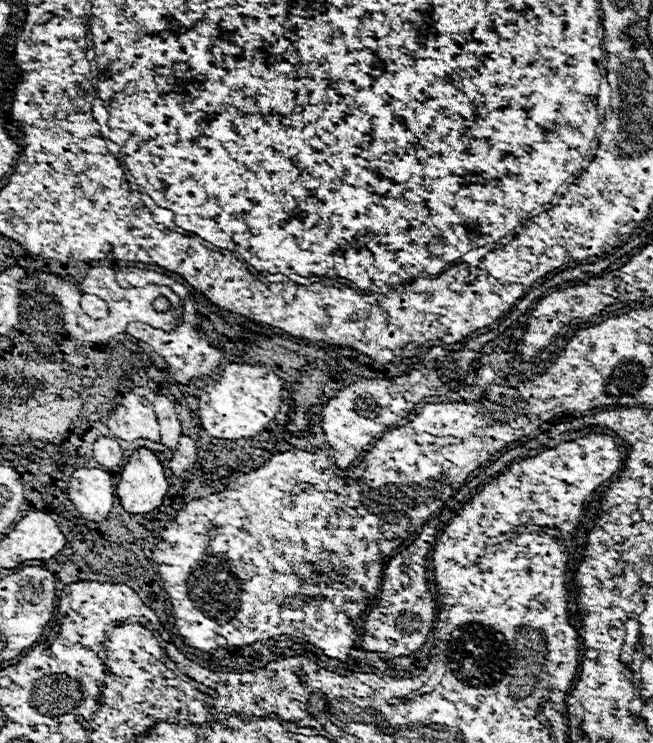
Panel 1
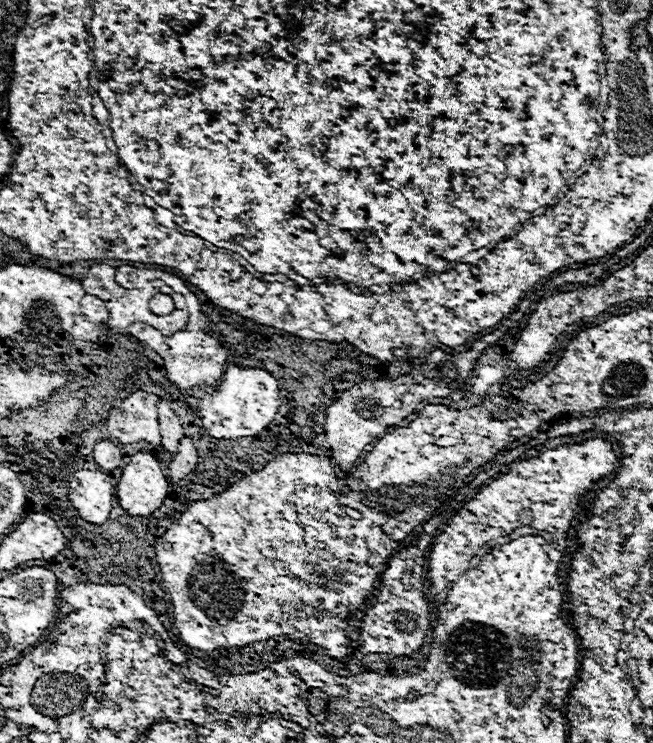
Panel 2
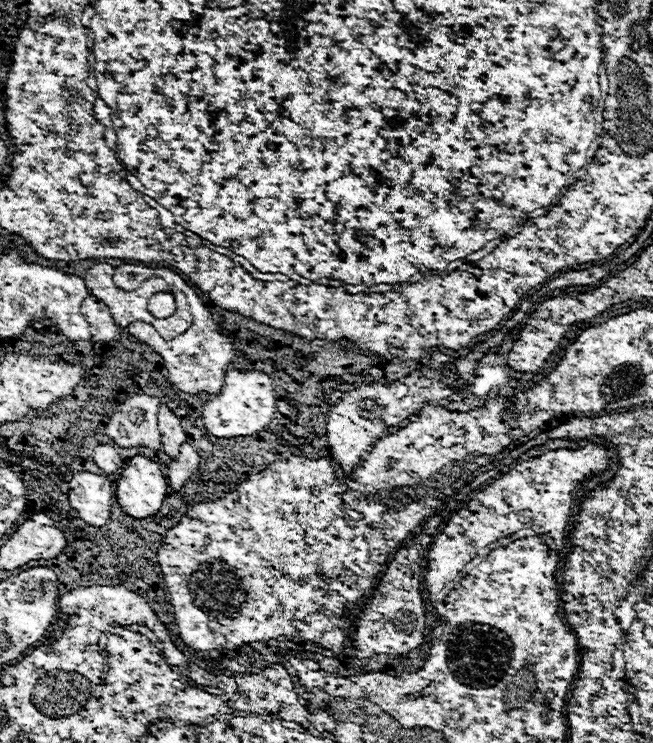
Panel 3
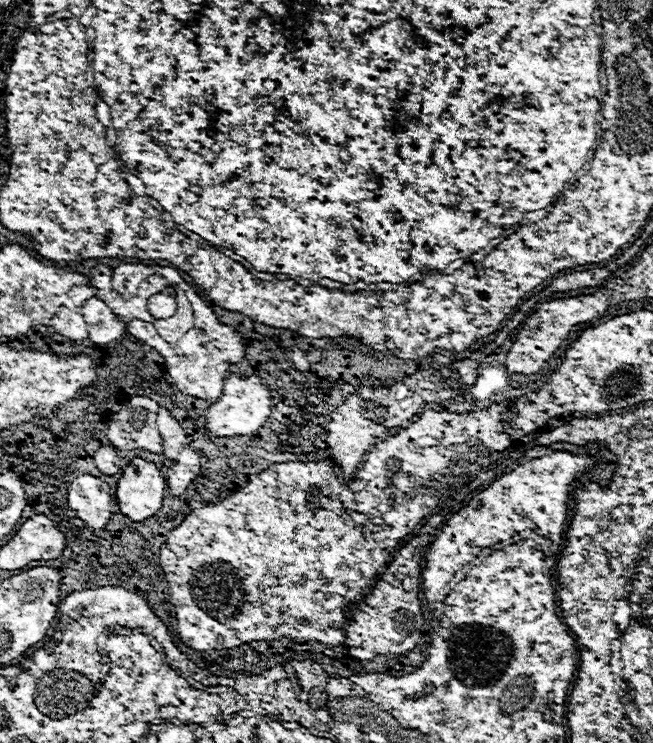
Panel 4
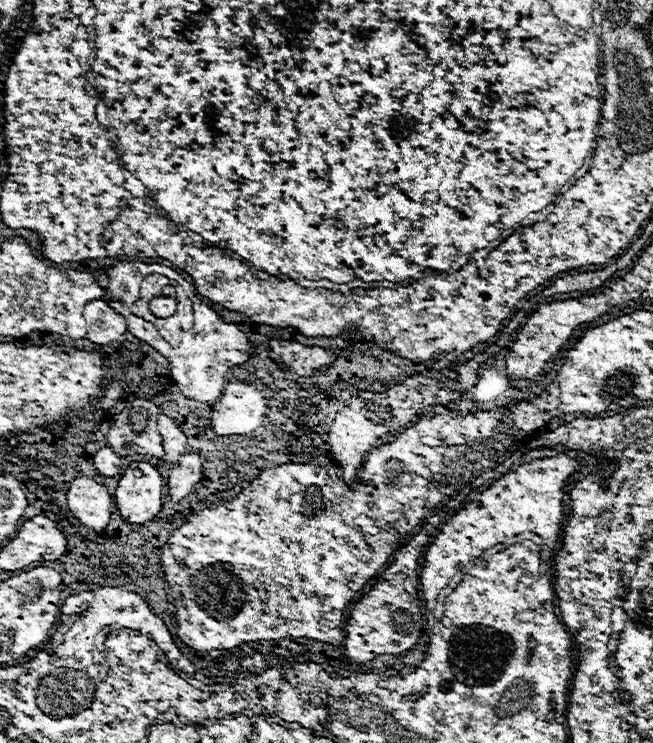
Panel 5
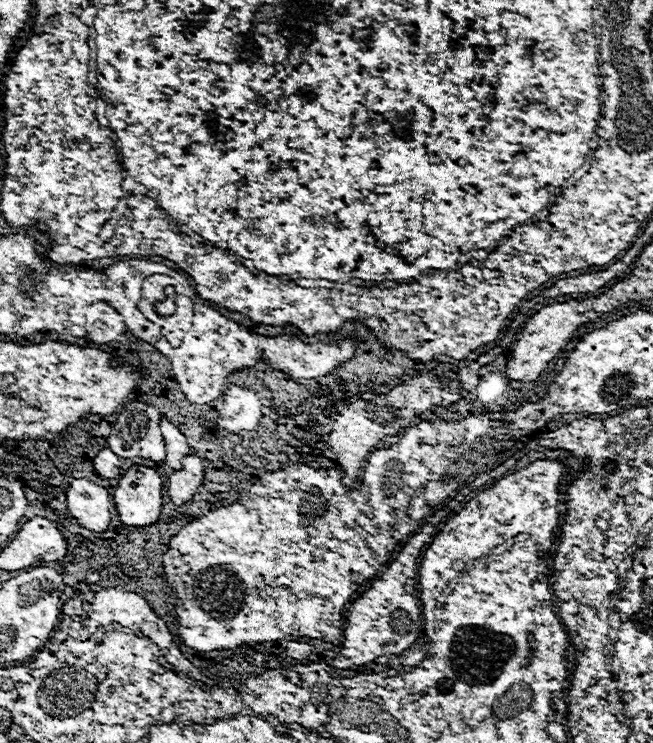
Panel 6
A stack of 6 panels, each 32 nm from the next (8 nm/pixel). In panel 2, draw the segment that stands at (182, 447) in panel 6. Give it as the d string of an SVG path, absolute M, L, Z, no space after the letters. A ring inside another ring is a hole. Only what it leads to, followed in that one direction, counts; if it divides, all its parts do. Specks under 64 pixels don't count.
M162 398L158 400L158 424L160 424L160 434L162 434L162 446L166 452L176 454L180 440L184 438L184 430L174 414L174 410L170 408L168 402L164 402Z

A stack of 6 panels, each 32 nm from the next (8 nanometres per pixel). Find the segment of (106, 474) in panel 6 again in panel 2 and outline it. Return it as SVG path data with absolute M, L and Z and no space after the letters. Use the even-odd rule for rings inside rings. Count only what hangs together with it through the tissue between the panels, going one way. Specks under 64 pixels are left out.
M108 440L106 442L98 442L94 446L94 460L108 474L118 470L122 466L122 454L120 454L118 444L108 442Z

